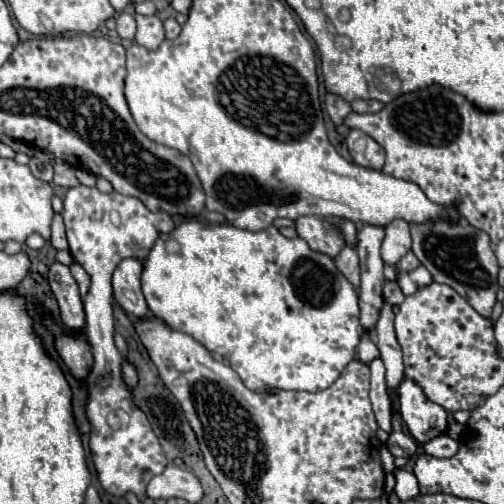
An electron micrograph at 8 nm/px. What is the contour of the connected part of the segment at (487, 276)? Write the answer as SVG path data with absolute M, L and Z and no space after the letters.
M427 222L427 224L411 224L411 236L413 236L413 254L419 258L419 262L431 272L433 280L439 284L451 286L459 296L463 296L475 312L479 312L483 318L491 316L493 304L495 304L495 292L497 286L497 272L499 264L489 248L489 236L483 230L473 228L467 222L451 224L451 222Z

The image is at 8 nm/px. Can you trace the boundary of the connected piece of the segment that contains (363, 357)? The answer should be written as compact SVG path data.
M367 330L361 332L361 342L357 346L357 360L363 364L371 364L375 358L379 358L379 350L377 344L373 342L371 334Z

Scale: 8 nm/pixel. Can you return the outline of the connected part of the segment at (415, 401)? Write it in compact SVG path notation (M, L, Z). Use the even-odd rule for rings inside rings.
M407 376L399 386L399 402L401 418L419 444L425 444L429 438L447 432L447 410L431 402L425 396L423 388Z

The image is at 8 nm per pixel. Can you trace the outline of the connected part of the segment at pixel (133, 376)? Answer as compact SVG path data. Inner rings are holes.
M125 360L123 362L123 368L121 368L121 374L123 374L123 380L125 380L127 388L133 390L137 386L137 370L135 370L135 366Z

